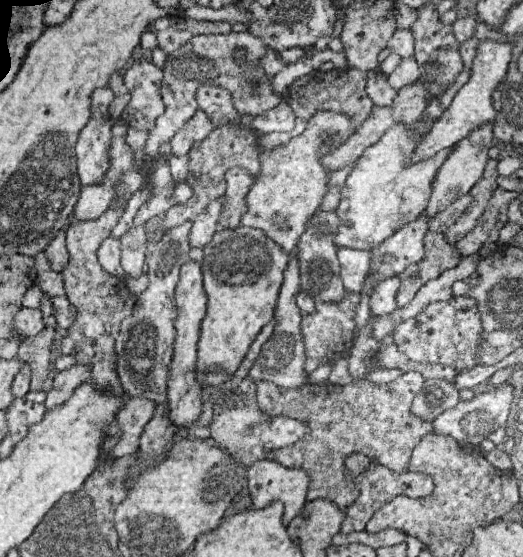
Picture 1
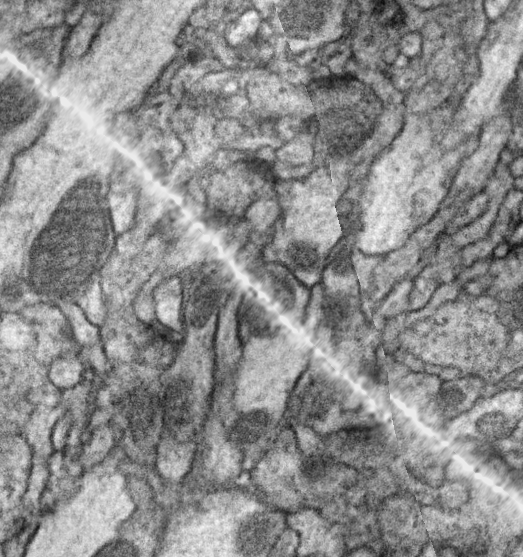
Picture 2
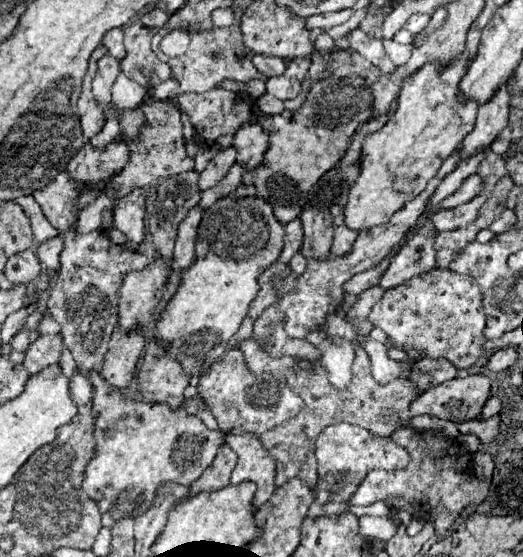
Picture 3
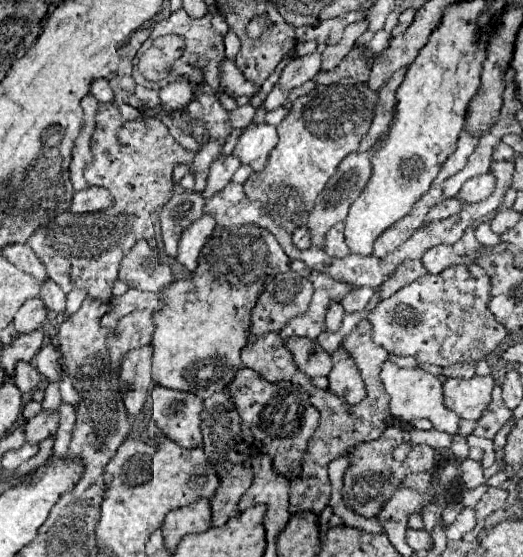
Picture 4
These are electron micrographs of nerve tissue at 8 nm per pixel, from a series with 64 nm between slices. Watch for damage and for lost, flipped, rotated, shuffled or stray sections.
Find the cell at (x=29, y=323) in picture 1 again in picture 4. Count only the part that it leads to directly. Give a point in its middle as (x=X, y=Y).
(x=31, y=317)

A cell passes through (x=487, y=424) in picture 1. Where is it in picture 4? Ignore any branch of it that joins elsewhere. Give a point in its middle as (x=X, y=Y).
(x=469, y=397)

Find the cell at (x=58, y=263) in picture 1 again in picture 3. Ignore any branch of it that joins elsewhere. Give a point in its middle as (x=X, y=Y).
(x=60, y=198)

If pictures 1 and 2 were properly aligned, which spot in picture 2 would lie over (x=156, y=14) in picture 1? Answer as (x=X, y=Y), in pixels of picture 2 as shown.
(x=172, y=52)

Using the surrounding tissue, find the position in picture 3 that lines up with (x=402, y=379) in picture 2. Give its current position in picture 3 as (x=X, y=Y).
(x=375, y=353)

